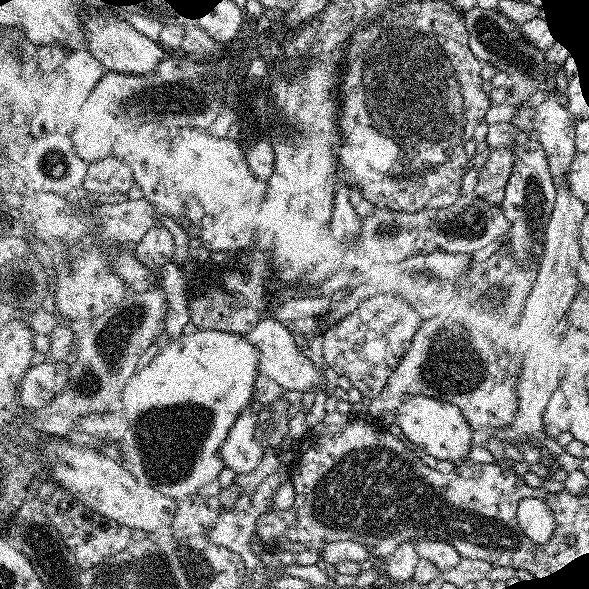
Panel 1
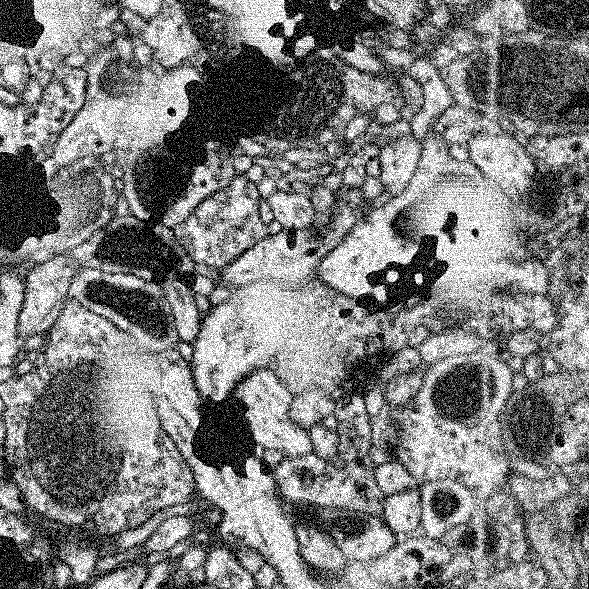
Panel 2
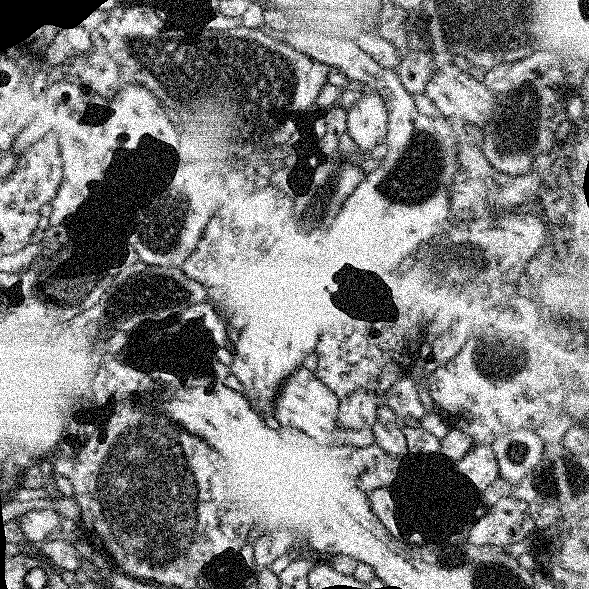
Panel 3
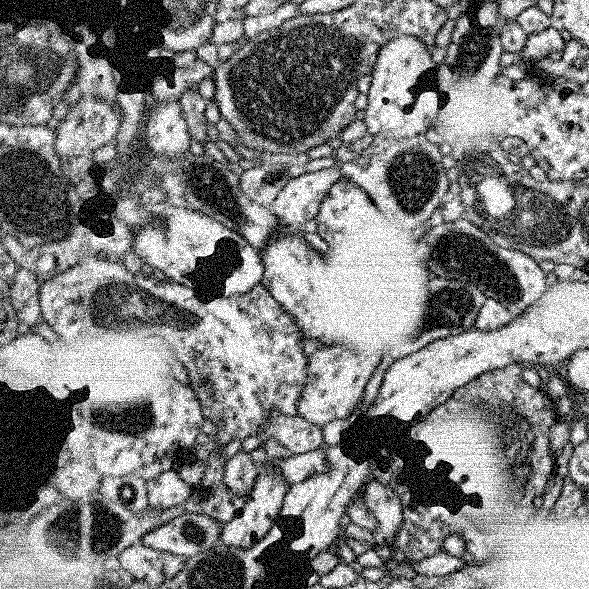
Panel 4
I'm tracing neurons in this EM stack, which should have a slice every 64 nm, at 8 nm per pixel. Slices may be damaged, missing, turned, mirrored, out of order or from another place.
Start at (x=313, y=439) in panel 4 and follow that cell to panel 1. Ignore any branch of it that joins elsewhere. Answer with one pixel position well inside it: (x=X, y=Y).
(x=231, y=228)

